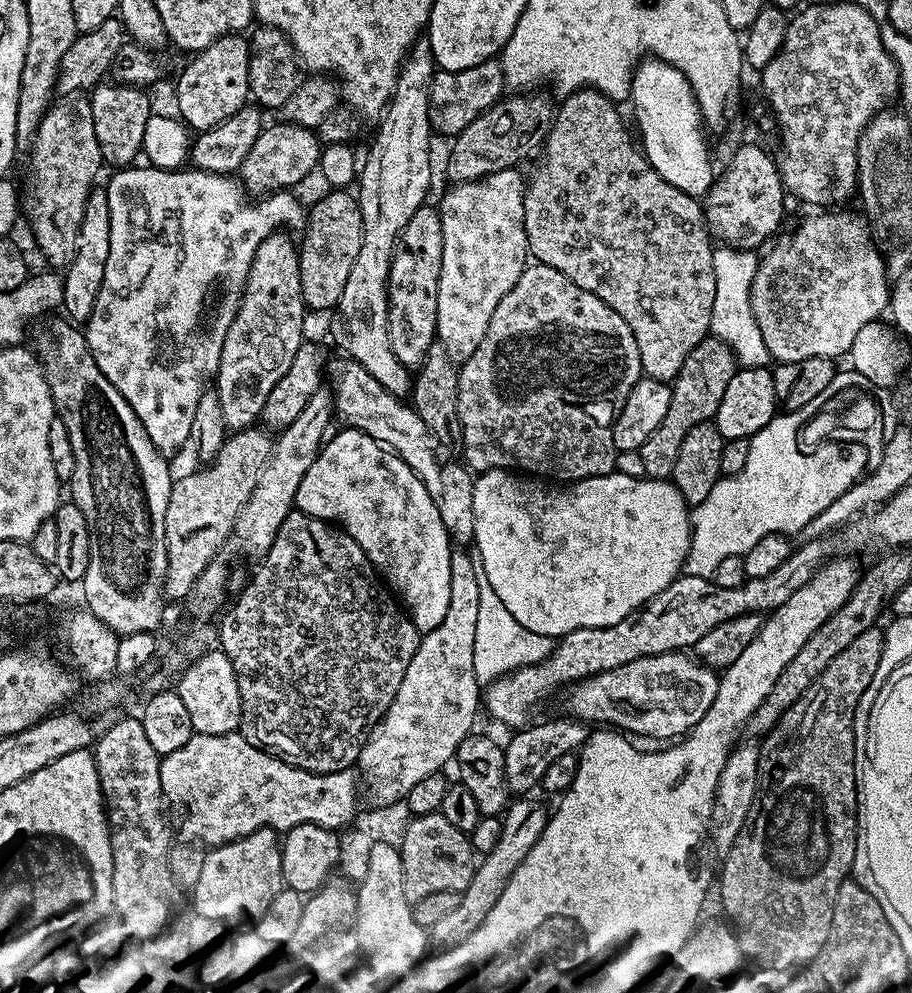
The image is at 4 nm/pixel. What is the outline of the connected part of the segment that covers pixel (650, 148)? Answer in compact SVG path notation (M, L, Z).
M641 59L632 74L631 104L636 111L636 124L640 127L638 140L653 170L662 174L670 186L682 190L682 194L707 197L714 183L714 172L712 176L712 156L704 137L706 125L700 115L696 94L682 70L670 66L665 60Z

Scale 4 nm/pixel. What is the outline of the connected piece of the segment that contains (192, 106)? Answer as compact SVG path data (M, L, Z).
M243 35L223 36L191 57L176 80L176 108L179 119L197 133L226 122L249 103L250 58L248 40Z

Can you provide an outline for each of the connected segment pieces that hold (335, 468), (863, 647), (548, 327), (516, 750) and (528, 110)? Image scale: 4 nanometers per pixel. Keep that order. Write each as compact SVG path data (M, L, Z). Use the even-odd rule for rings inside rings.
M345 427L343 431L338 433L336 437L333 435L321 447L320 453L314 458L314 466L310 466L310 470L306 470L306 475L302 477L302 482L298 482L295 507L308 516L326 520L333 525L339 526L346 535L354 538L354 542L358 542L358 546L362 546L362 550L369 562L372 563L372 567L383 577L387 587L398 597L399 603L406 606L406 615L411 620L412 625L416 627L416 631L423 634L434 630L434 626L442 623L442 617L446 615L446 610L450 607L450 558L454 551L454 545L448 539L446 526L442 526L442 514L438 514L438 510L434 507L434 501L430 499L426 486L414 474L414 470L410 470L410 466L406 466L406 462L402 458L398 458L395 454L389 452L384 445L378 443L374 438L370 438L364 432L358 431L357 428Z
M877 626L864 631L859 638L854 638L826 670L802 694L794 706L790 706L784 711L780 718L780 723L767 733L766 739L762 744L760 753L760 786L756 793L754 802L746 814L746 822L738 834L738 838L732 844L728 855L723 857L720 868L720 900L724 903L723 915L727 917L732 925L733 932L738 938L738 946L744 951L745 957L749 961L753 960L753 965L761 969L773 968L776 972L787 973L789 970L800 970L803 964L819 961L820 952L826 946L826 938L830 938L830 921L834 919L834 898L838 898L838 886L842 886L844 880L849 879L850 873L854 868L854 856L856 855L856 806L858 803L858 740L856 744L856 711L866 694L866 686L870 686L870 678L878 670L878 662L882 659L882 646L884 645L884 628Z
M539 262L525 267L524 273L514 282L510 294L498 302L498 310L494 310L494 318L490 318L490 326L486 326L486 334L482 342L478 342L478 350L470 354L467 362L459 365L456 385L458 386L458 432L464 435L464 456L462 460L473 473L488 472L491 468L506 468L519 470L524 474L535 474L552 482L575 482L591 476L608 476L616 471L617 455L612 437L612 421L616 419L617 411L624 404L624 399L634 390L641 378L640 355L638 342L634 342L634 334L630 326L602 298L598 298L590 290L582 290L566 274L554 270Z
M561 714L557 720L544 720L541 724L529 723L528 727L517 731L516 736L504 749L504 783L508 785L509 793L528 794L531 788L540 788L540 780L546 774L546 769L562 754L579 753L586 742L590 728L585 721L569 718Z
M508 94L496 101L496 105L487 108L466 130L462 130L451 141L452 149L448 152L448 176L449 181L465 184L471 180L480 180L484 176L494 174L503 168L516 168L519 160L524 160L532 151L539 149L552 129L554 104L551 104L540 94Z

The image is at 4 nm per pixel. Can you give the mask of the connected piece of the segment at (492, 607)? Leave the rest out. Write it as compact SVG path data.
M480 579L478 582L478 630L474 630L474 674L481 686L493 684L499 676L506 676L515 668L525 668L527 664L542 662L552 653L553 647L553 637L534 634L534 630L526 630L526 626L522 626L522 622L518 622L518 618L514 618L514 614L510 614L506 606L502 606L502 598L494 594L490 582Z

